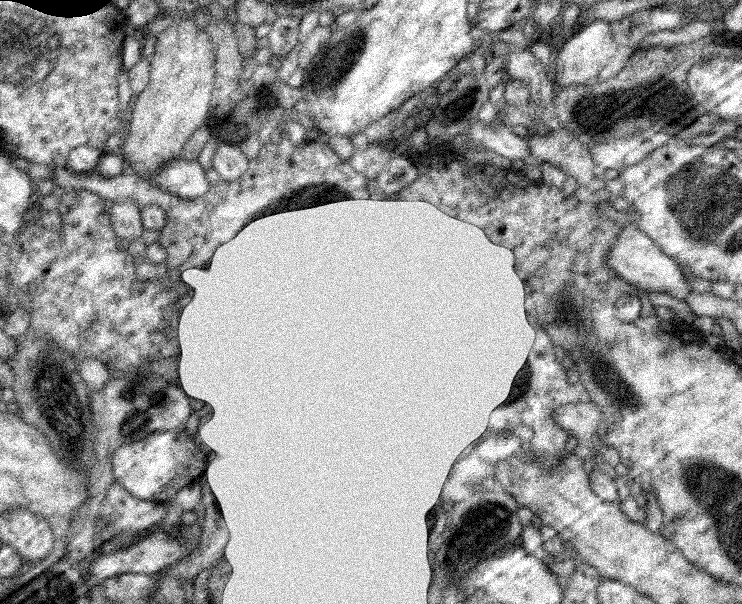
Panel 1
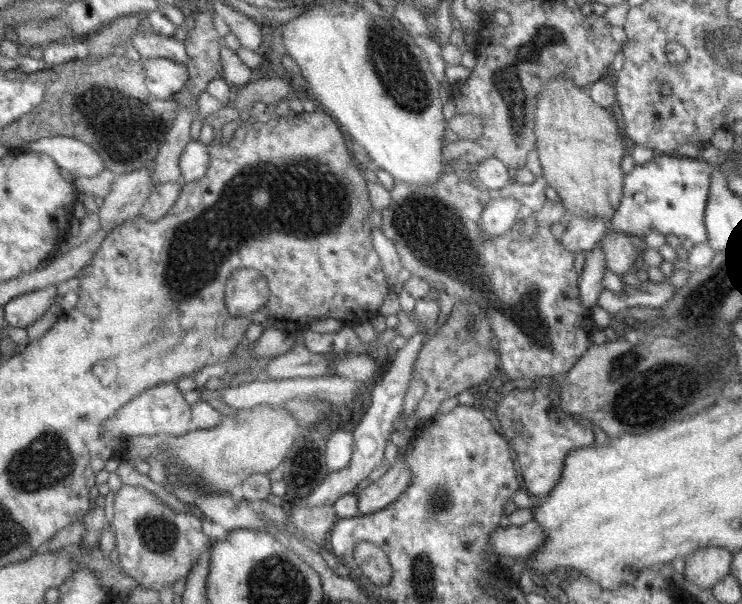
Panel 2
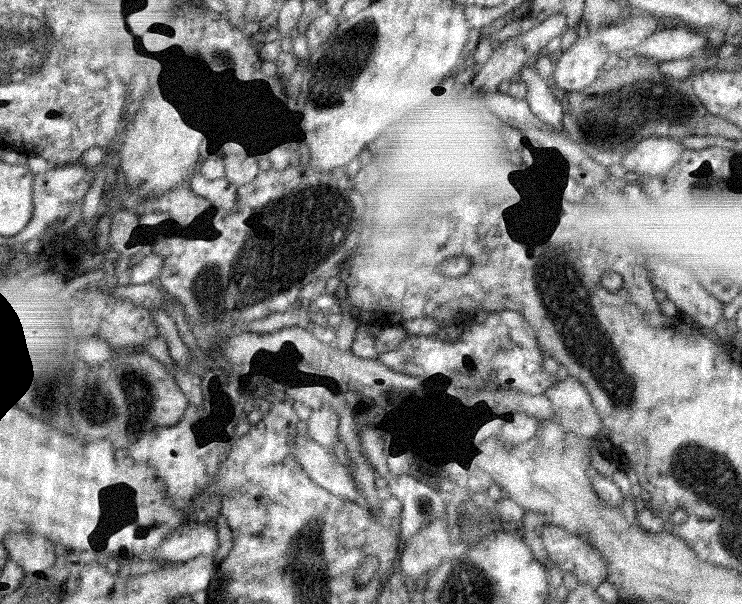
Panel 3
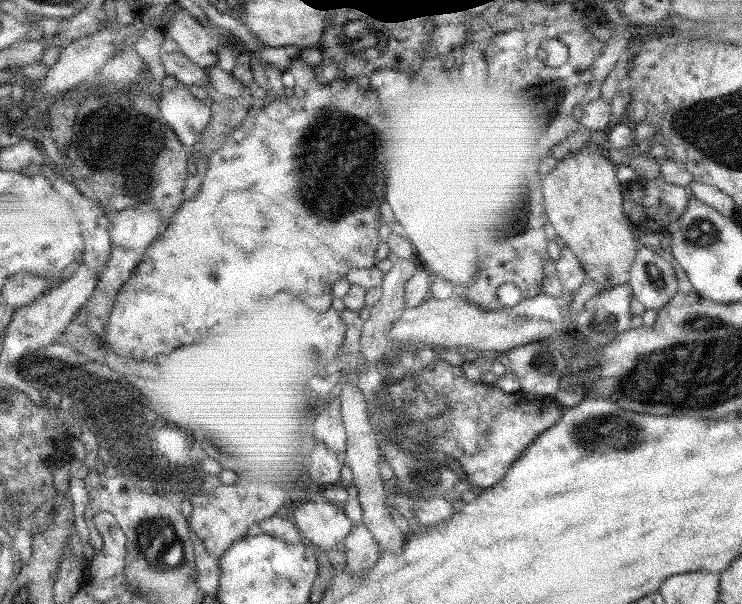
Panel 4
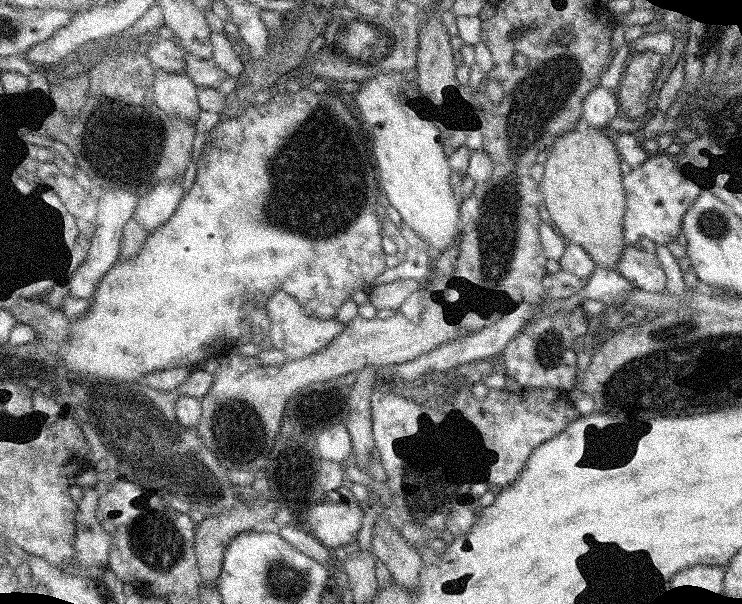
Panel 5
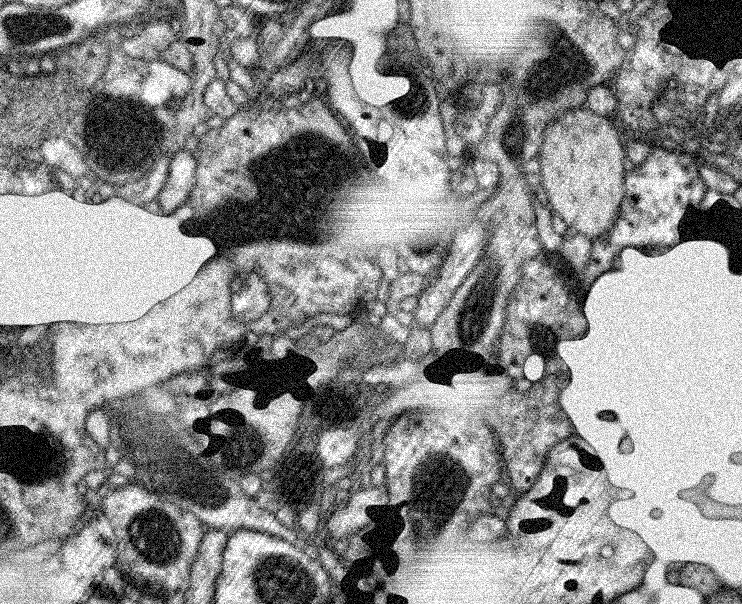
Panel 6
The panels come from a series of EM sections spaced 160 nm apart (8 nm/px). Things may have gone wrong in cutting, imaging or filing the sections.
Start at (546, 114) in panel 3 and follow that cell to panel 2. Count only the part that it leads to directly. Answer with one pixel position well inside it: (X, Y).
(165, 168)

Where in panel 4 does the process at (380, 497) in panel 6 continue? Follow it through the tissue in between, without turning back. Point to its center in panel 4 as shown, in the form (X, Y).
(323, 524)

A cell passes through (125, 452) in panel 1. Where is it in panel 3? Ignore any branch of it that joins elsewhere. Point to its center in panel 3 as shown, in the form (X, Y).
(186, 462)

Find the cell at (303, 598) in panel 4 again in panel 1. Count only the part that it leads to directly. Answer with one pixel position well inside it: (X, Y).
(517, 597)

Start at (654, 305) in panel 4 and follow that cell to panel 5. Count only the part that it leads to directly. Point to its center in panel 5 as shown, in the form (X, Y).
(642, 271)

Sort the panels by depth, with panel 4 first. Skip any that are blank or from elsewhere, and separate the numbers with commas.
4, 5, 6, 2, 3, 1

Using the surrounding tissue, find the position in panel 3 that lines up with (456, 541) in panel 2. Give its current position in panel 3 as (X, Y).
(285, 541)

